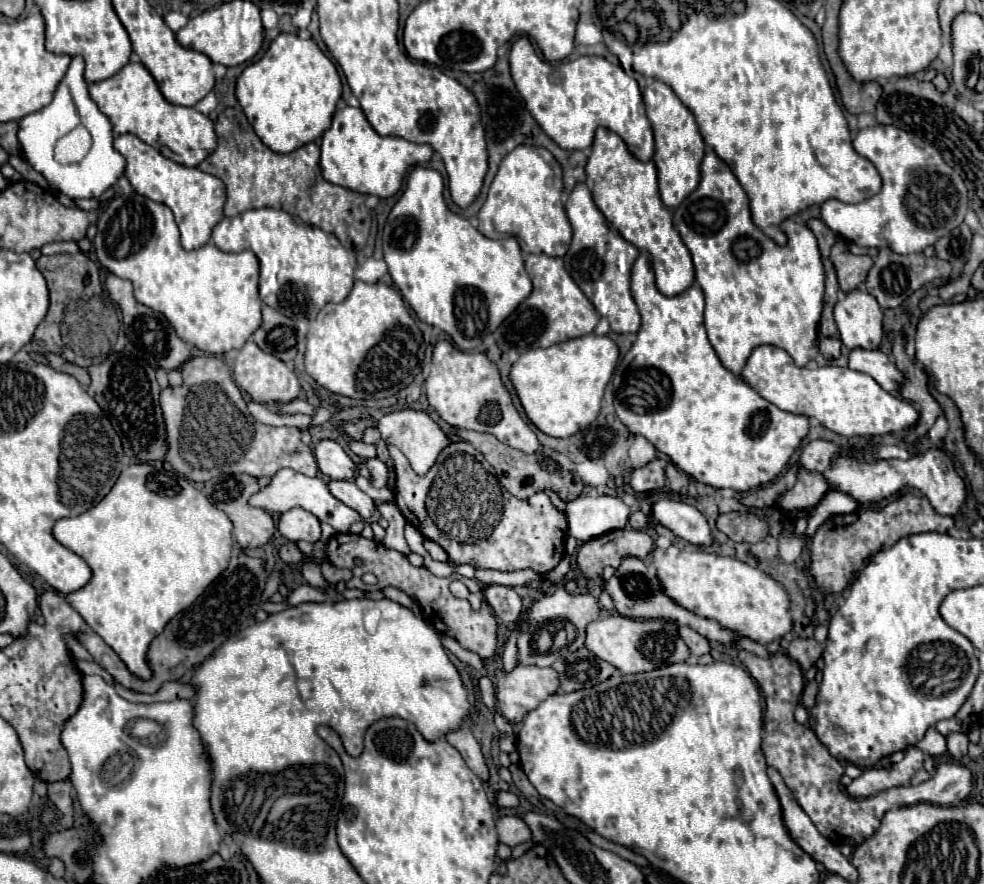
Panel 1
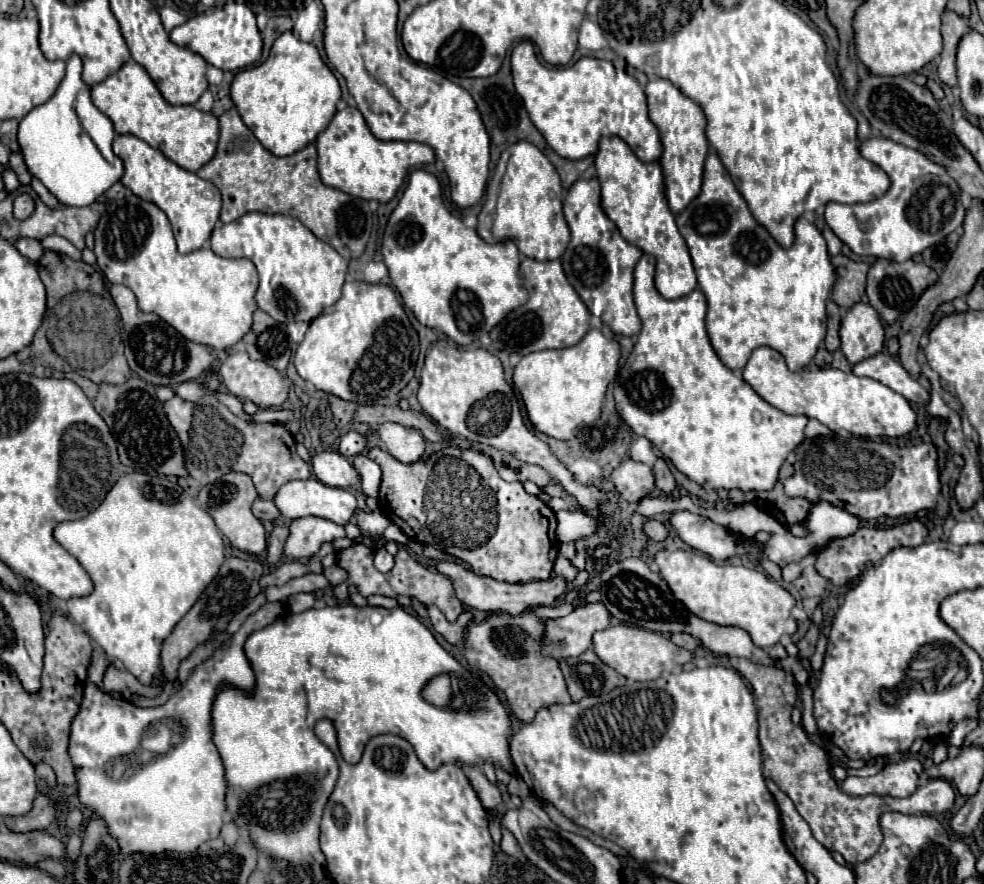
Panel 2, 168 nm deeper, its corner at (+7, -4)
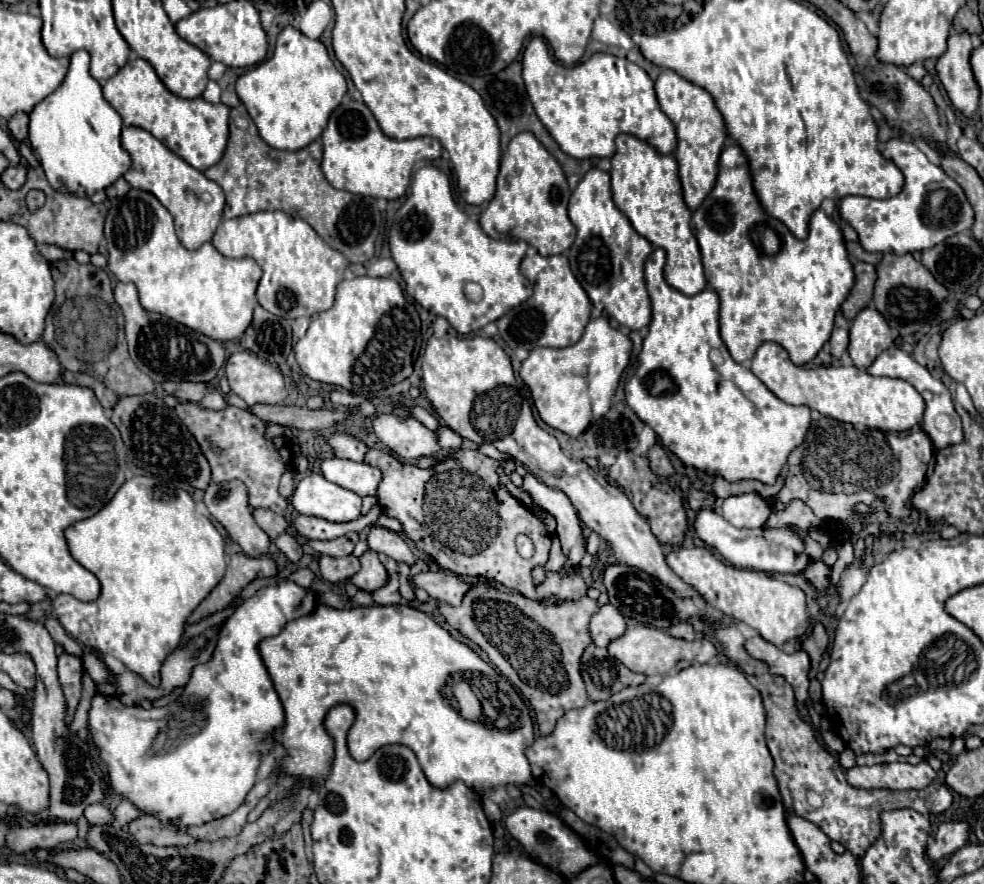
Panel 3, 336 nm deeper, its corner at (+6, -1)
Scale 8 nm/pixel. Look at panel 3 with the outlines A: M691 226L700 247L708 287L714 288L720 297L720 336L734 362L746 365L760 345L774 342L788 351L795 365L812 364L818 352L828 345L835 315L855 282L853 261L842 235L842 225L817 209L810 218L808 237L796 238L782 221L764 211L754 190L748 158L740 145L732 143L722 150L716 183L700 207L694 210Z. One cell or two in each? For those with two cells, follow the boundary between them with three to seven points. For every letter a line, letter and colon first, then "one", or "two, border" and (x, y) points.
A: one

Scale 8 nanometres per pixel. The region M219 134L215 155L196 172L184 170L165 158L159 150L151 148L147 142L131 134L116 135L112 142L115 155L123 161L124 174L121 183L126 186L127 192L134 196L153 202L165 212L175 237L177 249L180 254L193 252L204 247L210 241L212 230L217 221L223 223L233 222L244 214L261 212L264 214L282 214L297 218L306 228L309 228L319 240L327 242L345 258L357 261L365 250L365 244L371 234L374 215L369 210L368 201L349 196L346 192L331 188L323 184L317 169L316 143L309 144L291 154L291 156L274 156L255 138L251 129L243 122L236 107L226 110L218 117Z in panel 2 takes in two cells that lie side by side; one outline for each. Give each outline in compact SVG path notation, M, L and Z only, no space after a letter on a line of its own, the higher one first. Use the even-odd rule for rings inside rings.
M236 107L218 117L219 134L215 155L197 171L197 176L215 184L222 196L220 221L233 222L244 214L261 212L297 218L319 240L327 242L345 258L357 261L371 234L374 215L368 201L323 184L317 169L316 143L291 154L274 156L255 138Z
M116 135L112 149L123 161L124 174L121 176L121 183L126 186L127 192L147 202L153 202L165 212L180 254L199 250L209 243L212 230L216 222L220 221L222 207L221 192L215 184L203 180L196 172L180 168L137 136Z

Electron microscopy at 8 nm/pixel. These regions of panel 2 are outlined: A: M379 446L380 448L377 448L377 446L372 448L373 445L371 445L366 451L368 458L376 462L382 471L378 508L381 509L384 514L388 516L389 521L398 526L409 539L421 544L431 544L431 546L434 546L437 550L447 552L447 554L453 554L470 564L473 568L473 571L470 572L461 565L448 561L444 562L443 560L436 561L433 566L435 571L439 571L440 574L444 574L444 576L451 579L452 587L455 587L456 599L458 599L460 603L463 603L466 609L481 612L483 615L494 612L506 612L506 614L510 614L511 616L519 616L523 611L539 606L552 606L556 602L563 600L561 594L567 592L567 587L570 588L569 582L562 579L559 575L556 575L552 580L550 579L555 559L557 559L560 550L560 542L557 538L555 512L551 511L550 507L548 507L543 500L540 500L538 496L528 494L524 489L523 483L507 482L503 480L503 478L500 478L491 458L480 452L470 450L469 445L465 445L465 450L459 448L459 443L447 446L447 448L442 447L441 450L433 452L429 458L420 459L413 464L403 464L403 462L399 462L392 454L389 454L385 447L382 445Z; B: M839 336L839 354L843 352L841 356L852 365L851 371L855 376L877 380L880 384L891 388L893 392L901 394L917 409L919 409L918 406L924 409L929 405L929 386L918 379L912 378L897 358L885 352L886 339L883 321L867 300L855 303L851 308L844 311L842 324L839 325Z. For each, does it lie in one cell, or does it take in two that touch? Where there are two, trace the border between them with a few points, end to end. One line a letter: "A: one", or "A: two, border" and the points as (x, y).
A: two, border (472, 572), (508, 583), (524, 583), (531, 580), (549, 579)
B: two, border (884, 351), (881, 350), (852, 365)

